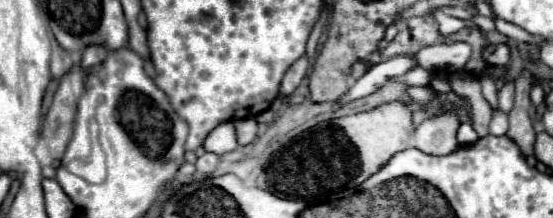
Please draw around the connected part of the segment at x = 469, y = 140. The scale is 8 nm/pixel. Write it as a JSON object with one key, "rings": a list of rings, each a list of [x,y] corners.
{"rings":[[[462,124],[462,126],[458,128],[458,142],[460,142],[462,146],[474,144],[476,140],[478,140],[478,136],[476,136],[476,132],[474,132],[474,128],[472,128],[470,124]]]}

